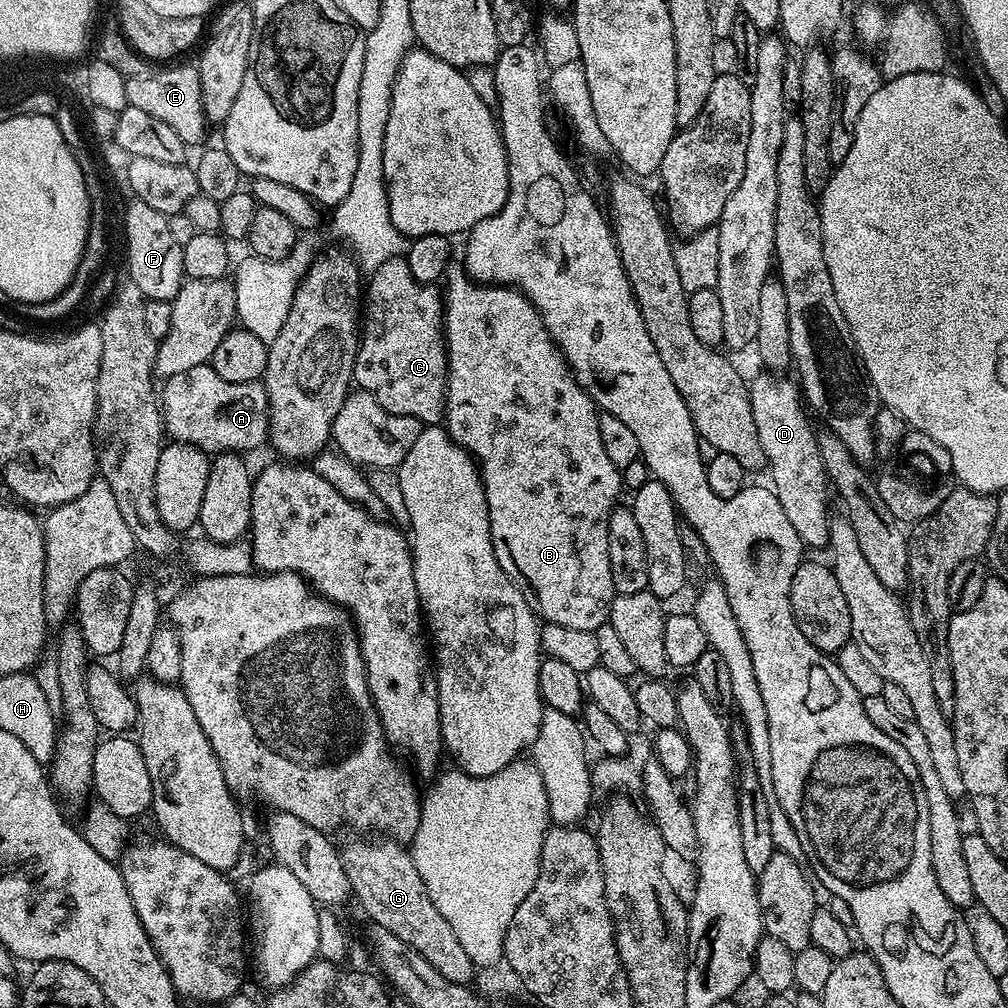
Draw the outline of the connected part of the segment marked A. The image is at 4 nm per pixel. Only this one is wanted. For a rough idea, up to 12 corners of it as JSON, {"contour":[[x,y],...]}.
{"contour":[[211,363],[167,377],[173,441],[248,454],[268,440],[260,380]]}

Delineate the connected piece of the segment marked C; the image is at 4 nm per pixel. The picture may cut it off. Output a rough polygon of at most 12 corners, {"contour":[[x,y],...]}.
{"contour":[[404,256],[367,277],[352,378],[445,419],[444,298]]}

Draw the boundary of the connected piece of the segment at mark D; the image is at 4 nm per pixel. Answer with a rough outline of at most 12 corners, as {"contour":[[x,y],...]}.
{"contour":[[797,381],[748,397],[770,487],[805,549],[827,549],[830,483]]}

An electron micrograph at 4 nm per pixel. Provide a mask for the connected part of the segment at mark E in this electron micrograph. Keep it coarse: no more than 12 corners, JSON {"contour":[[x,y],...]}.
{"contour":[[200,69],[127,77],[127,106],[162,118],[186,146],[204,136]]}

